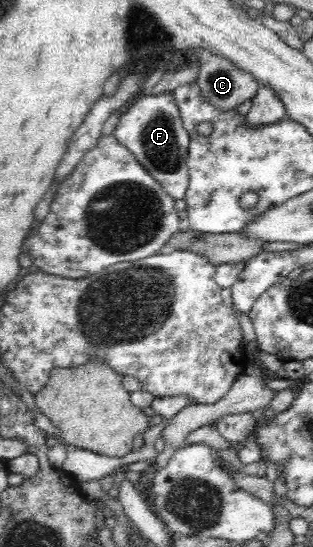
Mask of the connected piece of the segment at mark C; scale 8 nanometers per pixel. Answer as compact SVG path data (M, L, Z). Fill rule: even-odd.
M211 55L202 60L196 83L201 89L201 96L221 112L235 110L235 107L241 105L244 101L252 99L258 88L257 80L251 74L233 66L227 58Z

